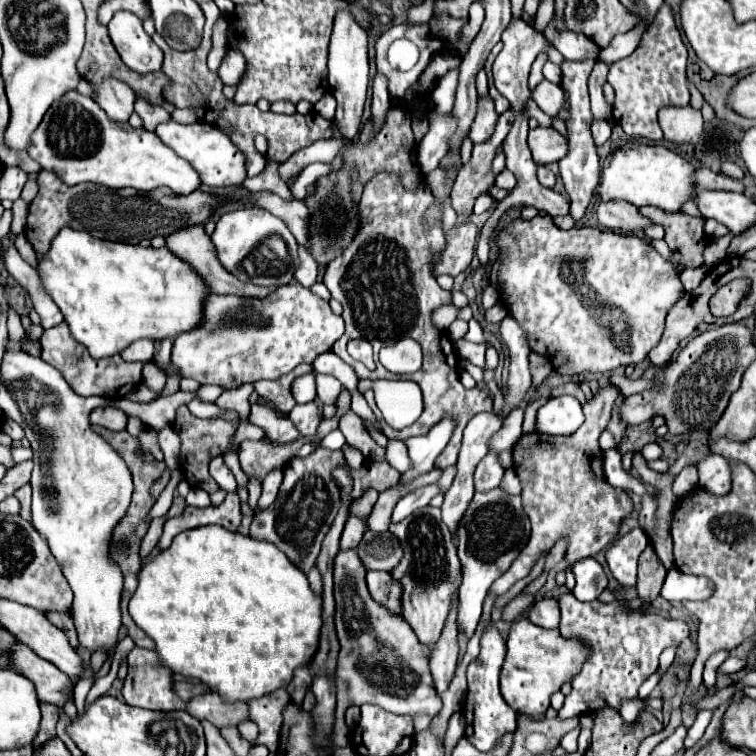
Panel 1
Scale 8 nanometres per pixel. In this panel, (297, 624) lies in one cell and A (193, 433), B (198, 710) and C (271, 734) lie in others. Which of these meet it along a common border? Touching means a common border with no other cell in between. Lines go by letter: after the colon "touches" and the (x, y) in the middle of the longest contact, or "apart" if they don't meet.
A: apart
B: touches (225, 700)
C: touches (266, 694)

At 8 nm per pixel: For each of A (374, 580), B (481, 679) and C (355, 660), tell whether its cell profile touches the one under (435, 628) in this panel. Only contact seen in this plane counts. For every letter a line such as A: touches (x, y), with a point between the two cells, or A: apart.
A: touches (402, 590)
B: apart
C: touches (415, 632)

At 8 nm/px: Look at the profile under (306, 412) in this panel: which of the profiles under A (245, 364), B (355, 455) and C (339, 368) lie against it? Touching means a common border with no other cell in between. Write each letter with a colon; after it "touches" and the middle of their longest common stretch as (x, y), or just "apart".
A: apart
B: apart
C: apart

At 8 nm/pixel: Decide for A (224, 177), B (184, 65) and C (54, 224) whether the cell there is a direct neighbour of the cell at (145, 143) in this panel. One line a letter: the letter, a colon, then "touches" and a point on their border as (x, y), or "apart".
A: touches (179, 156)
B: apart
C: touches (117, 188)

